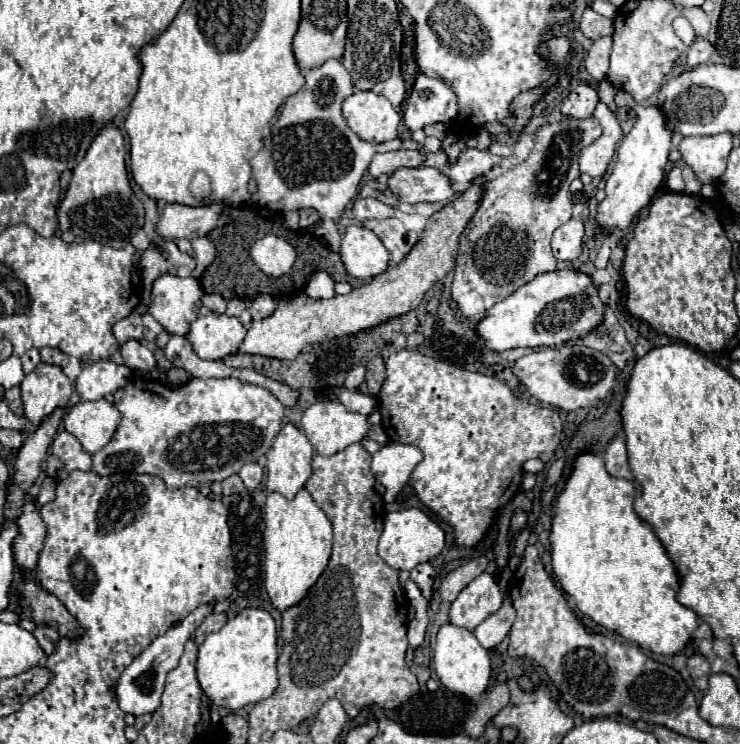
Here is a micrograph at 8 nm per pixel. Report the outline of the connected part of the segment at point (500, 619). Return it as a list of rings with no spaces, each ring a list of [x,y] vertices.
[[[505,595],[503,599],[503,605],[499,611],[495,611],[493,615],[489,615],[489,619],[485,619],[481,625],[475,627],[475,637],[479,639],[479,643],[485,647],[485,649],[493,649],[497,647],[505,635],[509,633],[513,621],[515,621],[515,607],[509,599],[509,595]]]

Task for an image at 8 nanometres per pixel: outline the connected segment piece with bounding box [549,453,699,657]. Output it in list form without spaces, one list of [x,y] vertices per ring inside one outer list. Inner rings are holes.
[[[583,453],[555,501],[551,523],[553,573],[577,609],[609,631],[657,655],[679,653],[699,617],[677,601],[681,577],[649,523],[633,511],[633,483],[611,477],[599,455]]]

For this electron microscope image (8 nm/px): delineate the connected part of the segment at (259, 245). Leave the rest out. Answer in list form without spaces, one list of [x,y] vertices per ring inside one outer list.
[[[265,235],[251,247],[251,257],[265,275],[281,277],[291,271],[297,253],[285,239],[277,235]]]

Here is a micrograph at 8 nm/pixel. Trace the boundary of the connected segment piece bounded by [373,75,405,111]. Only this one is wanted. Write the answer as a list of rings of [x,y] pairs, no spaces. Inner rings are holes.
[[[401,75],[389,77],[389,79],[381,81],[381,83],[377,83],[377,85],[373,87],[373,91],[379,93],[379,95],[383,95],[383,97],[387,97],[387,99],[393,103],[393,107],[399,111],[399,105],[401,105],[401,101],[405,99],[403,77],[401,77]]]

